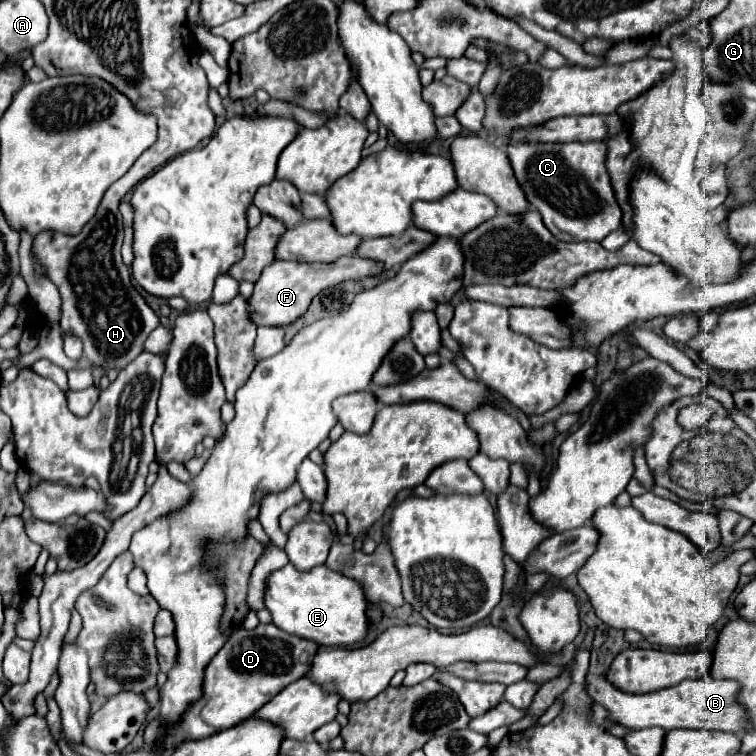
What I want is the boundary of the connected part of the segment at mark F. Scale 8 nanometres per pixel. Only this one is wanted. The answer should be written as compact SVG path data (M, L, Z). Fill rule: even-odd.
M340 257L334 263L304 263L304 261L274 261L268 269L264 269L260 281L254 287L254 295L248 301L252 309L252 317L258 325L280 325L286 327L302 317L320 291L338 285L350 279L364 279L364 277L378 277L382 275L384 265L380 261L370 261L362 257Z

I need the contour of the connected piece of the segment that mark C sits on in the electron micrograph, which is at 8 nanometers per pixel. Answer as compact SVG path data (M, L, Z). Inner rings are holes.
M512 139L508 145L508 157L514 175L532 207L542 213L544 225L556 233L556 227L576 239L570 241L602 241L608 233L616 231L622 223L622 209L616 201L610 175L606 171L606 143L532 143L524 139Z

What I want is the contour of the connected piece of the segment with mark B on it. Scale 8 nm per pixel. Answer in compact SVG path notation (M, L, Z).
M588 675L588 695L608 711L608 719L628 729L644 729L644 727L662 727L670 729L718 729L738 733L746 727L746 711L738 703L738 683L730 679L686 679L674 687L666 687L652 693L632 695L614 687L606 675Z

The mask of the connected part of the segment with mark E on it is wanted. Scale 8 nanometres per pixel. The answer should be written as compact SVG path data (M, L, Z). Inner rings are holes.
M290 563L266 577L264 605L282 631L312 639L324 647L348 647L362 641L368 633L366 597L356 581L348 581L342 573L318 565L310 571L298 571Z

